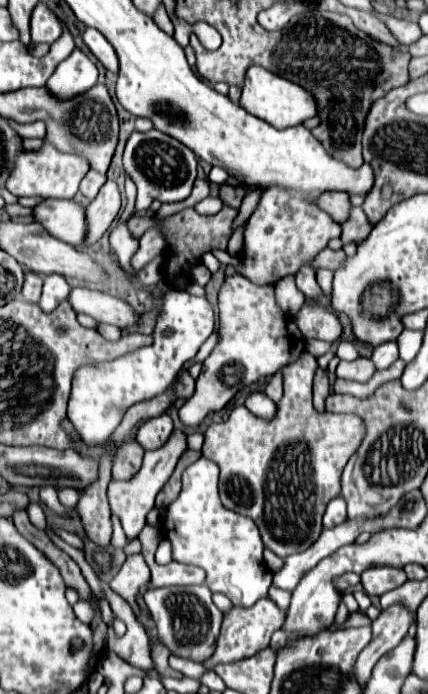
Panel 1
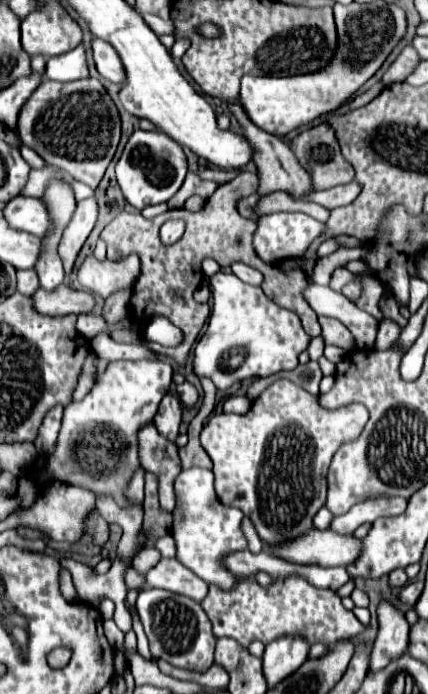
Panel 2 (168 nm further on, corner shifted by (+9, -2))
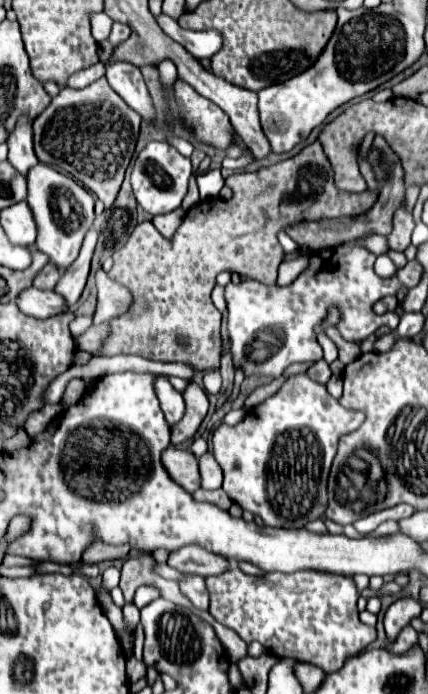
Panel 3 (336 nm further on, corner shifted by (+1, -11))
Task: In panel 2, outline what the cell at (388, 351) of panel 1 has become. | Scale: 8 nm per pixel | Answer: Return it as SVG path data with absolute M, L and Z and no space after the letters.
M383 319L381 325L379 325L379 335L377 335L377 341L375 341L375 349L387 349L391 347L391 343L395 343L401 335L401 327L391 321L391 319Z

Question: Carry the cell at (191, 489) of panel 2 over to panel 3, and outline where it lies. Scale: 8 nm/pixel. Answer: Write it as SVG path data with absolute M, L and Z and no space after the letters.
M203 454L199 460L199 472L201 472L201 488L203 490L215 490L221 488L223 482L223 472L219 464L215 462L213 454Z

